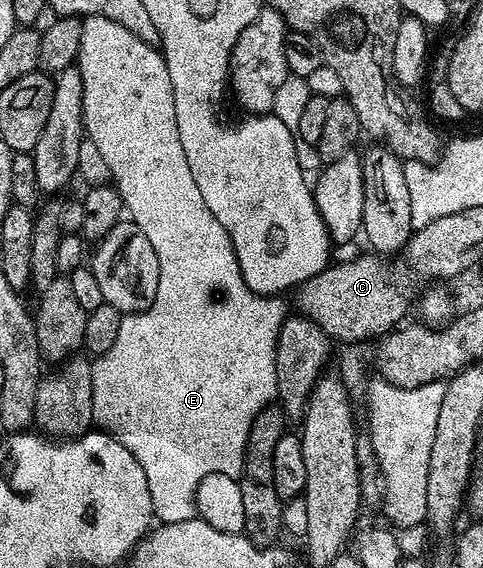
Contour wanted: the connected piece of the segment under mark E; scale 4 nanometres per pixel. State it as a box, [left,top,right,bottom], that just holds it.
[77,16,285,524]

